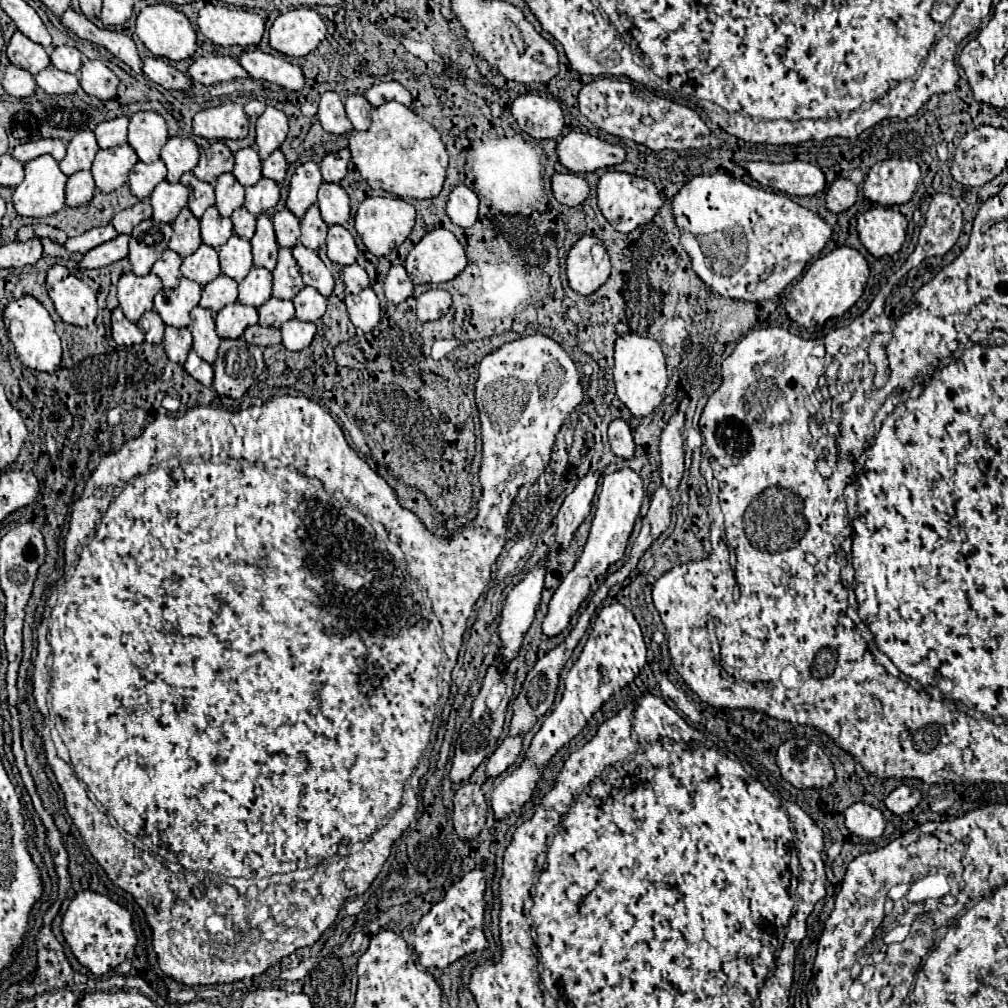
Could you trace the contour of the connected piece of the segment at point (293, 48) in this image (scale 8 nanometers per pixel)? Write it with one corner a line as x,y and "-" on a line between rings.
308,7
280,15
270,27
270,47
288,57
308,55
324,37
326,25
322,17

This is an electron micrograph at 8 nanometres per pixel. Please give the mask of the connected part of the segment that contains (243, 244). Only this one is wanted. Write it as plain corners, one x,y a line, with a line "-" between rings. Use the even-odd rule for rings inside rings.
232,235
226,245
220,247
220,269
224,275
240,283
252,267
252,251
250,243

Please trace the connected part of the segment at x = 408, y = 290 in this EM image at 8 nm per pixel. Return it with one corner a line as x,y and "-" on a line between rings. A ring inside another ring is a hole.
392,267
388,271
388,275
384,277
384,293
386,299
394,305
406,301
412,295
412,281
408,279
404,267

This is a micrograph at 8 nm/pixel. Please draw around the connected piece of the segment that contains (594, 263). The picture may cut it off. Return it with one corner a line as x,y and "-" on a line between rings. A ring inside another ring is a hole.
596,237
578,239
568,251
566,259
566,277
570,289
578,295
592,295
600,285
606,283
610,275
608,253

